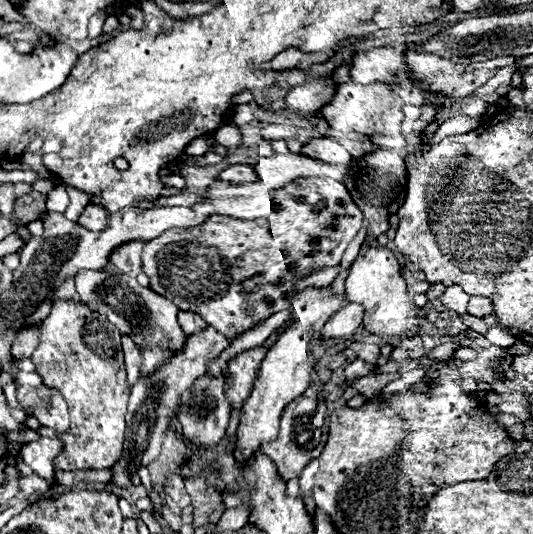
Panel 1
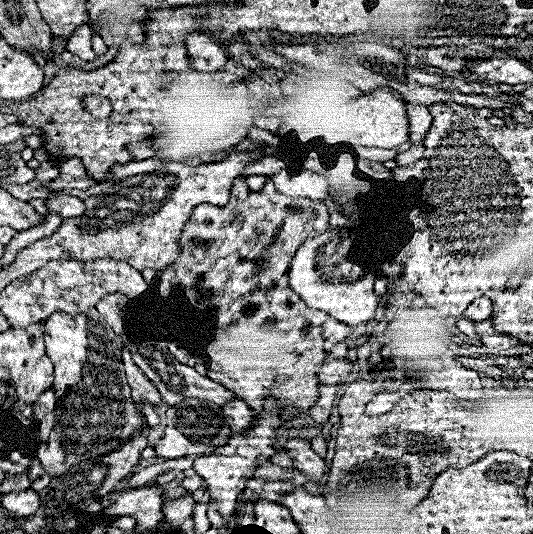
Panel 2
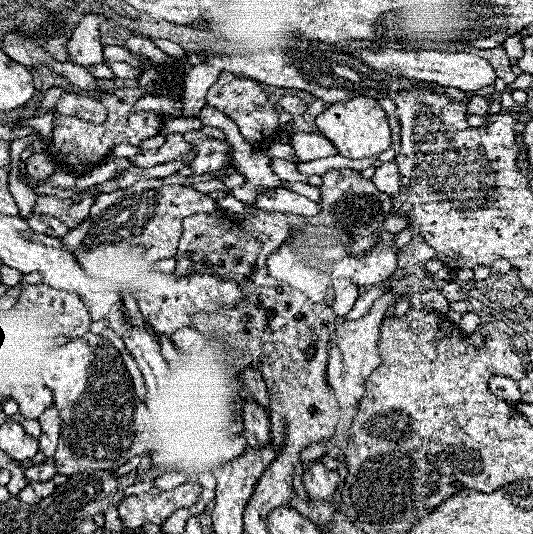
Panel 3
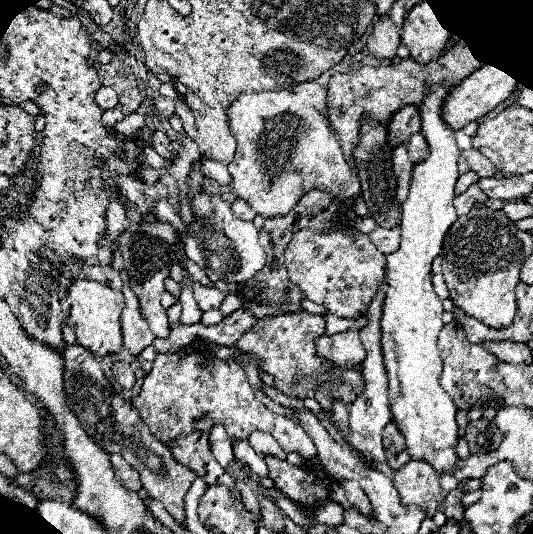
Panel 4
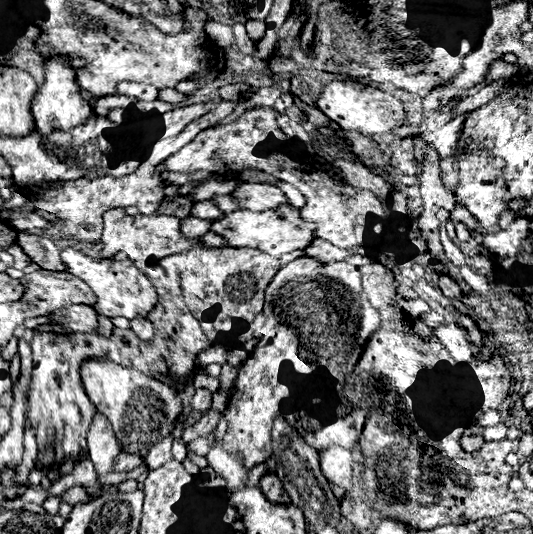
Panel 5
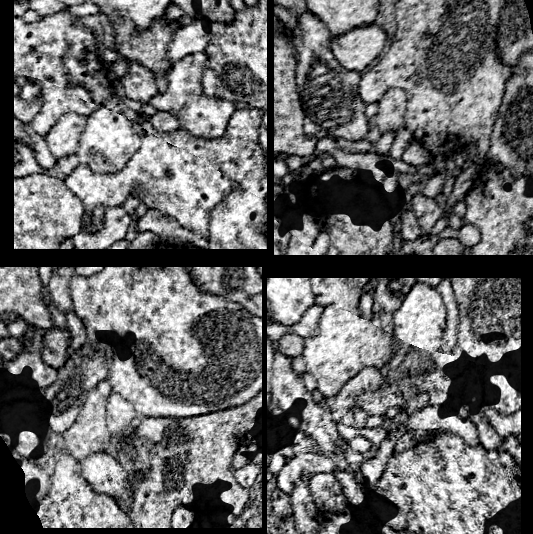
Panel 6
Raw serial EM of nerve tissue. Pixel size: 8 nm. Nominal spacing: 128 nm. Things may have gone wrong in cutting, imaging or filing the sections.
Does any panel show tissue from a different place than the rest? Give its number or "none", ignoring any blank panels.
none

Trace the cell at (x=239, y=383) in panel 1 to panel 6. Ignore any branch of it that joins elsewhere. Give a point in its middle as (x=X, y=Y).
(x=54, y=346)

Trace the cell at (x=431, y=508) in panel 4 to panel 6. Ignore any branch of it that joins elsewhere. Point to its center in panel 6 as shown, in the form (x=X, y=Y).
(x=192, y=39)

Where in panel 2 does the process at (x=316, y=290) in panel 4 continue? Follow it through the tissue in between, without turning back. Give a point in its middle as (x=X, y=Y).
(x=68, y=286)

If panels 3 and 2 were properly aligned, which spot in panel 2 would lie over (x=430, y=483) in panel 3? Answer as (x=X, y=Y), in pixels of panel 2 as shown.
(x=410, y=472)

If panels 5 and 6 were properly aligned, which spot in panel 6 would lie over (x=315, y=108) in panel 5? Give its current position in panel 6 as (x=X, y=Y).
(x=408, y=283)

